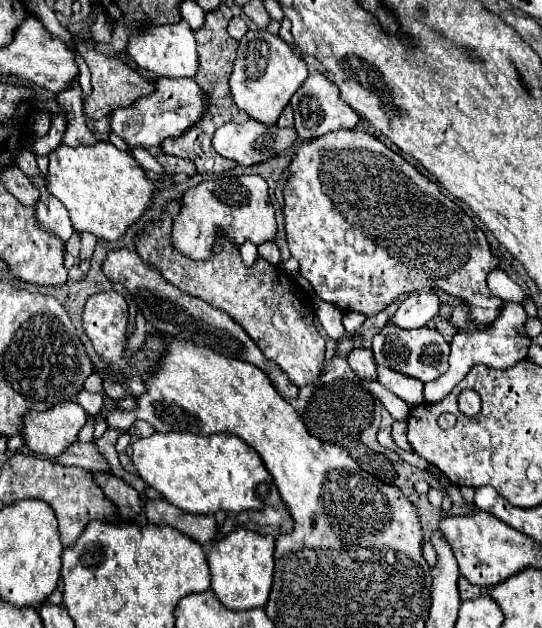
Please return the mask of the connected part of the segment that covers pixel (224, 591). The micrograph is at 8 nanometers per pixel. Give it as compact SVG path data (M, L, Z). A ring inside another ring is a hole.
M236 528L208 548L208 566L212 574L212 592L228 610L252 610L266 604L274 574L274 536L262 536L248 528Z

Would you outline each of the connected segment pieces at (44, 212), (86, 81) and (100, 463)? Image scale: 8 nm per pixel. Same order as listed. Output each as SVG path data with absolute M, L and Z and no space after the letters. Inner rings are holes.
M32 176L32 184L36 184L38 190L40 190L40 200L34 204L36 226L40 230L44 230L44 232L56 234L62 242L66 242L72 236L72 232L74 232L68 212L64 210L64 206L56 198L52 198L42 188L42 184L44 184L42 176Z
M76 53L76 61L79 67L78 80L82 88L82 98L84 99L86 98L86 96L90 94L91 89L92 89L91 81L90 81L91 74L90 74L87 64L85 63L83 58L78 53Z
M76 442L76 444L72 444L72 448L66 448L56 458L56 462L62 464L62 466L78 466L78 468L84 468L84 470L90 470L90 472L98 472L98 470L110 472L106 460L96 450L94 442L88 442L88 444Z

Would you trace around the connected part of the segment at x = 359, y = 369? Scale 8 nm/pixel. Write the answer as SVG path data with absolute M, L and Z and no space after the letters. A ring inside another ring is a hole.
M352 348L346 356L350 368L356 372L356 376L360 378L368 378L374 380L376 378L376 368L374 368L374 356L370 350L366 348Z

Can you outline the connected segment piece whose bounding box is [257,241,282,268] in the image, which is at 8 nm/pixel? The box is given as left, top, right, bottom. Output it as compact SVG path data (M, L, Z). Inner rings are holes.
M268 241L260 244L257 246L257 250L262 258L268 260L271 264L274 264L276 268L278 267L278 264L282 261L279 249L274 242Z

